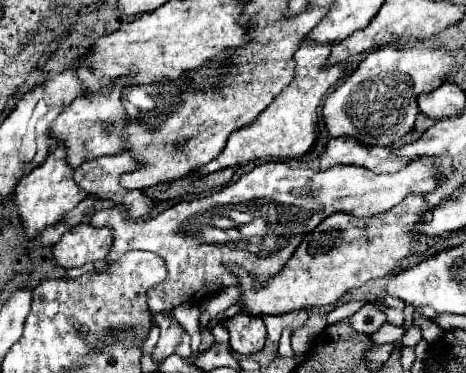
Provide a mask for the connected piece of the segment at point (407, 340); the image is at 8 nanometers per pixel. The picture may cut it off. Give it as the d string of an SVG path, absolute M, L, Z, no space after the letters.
M412 323L412 327L404 333L404 337L400 339L398 344L401 346L414 347L418 341L422 339L422 331L420 331L420 325L418 323Z

